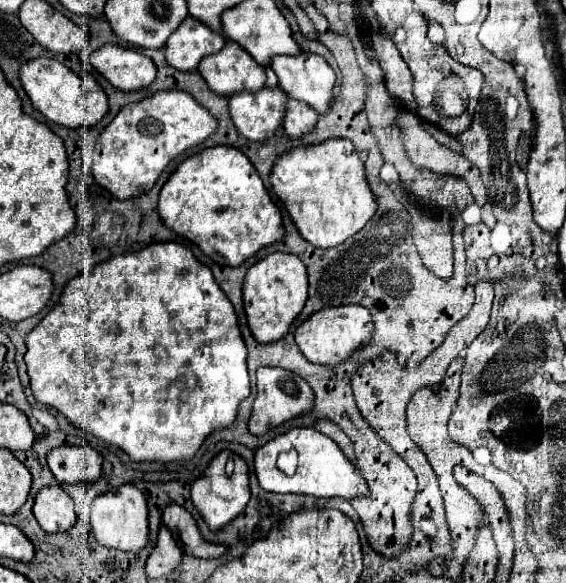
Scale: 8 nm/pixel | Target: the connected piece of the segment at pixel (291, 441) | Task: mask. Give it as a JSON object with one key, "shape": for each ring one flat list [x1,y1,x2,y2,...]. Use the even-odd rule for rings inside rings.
{"shape":[[313,426,291,428,289,432,279,434,279,436,271,438,269,442,265,442,263,446,259,446,255,450,255,476,257,476,259,486,263,490,277,492,277,494,311,494,317,498,341,496,347,500,353,500,355,496,369,494,365,480,353,468,353,464,343,456,343,452,335,446,335,442,329,436,315,430],[291,448,295,448,299,452,299,466,293,476,287,476,277,468,275,462,277,462,279,452,291,450]]}

